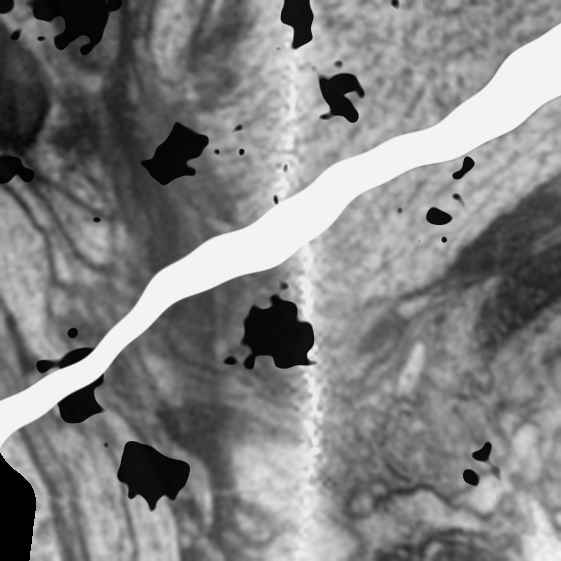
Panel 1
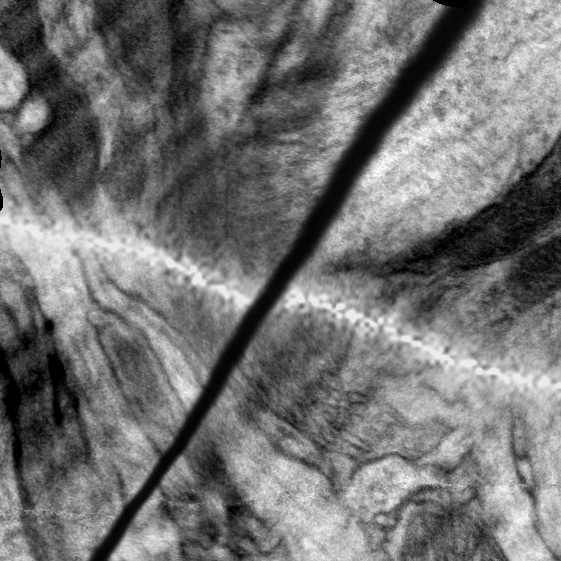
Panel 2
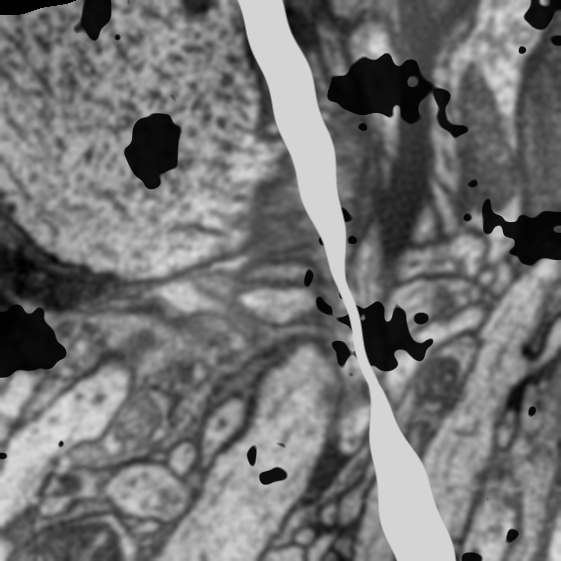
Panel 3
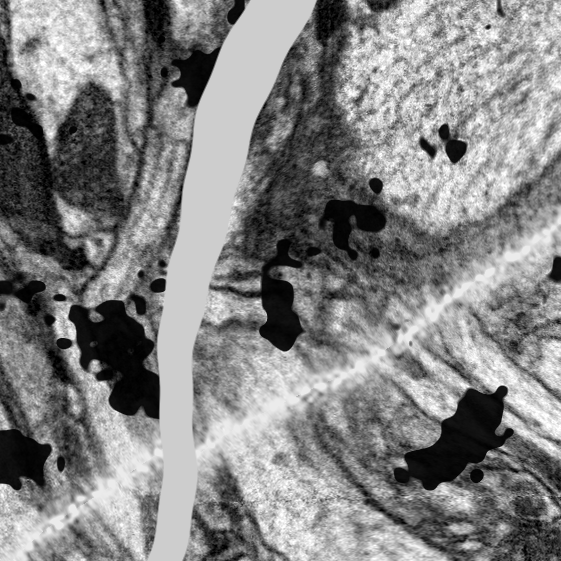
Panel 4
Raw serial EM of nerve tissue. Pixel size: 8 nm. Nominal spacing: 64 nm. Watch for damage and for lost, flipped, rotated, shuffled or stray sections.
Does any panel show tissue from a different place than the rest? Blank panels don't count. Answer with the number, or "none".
none

